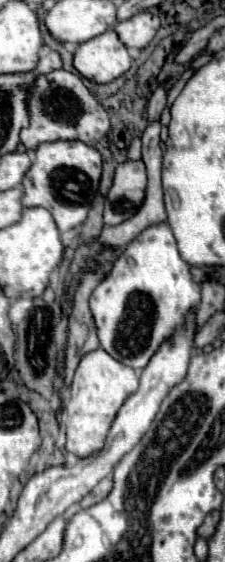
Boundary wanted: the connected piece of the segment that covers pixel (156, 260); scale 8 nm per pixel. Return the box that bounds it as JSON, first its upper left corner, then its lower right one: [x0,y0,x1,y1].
[90,224,200,368]

